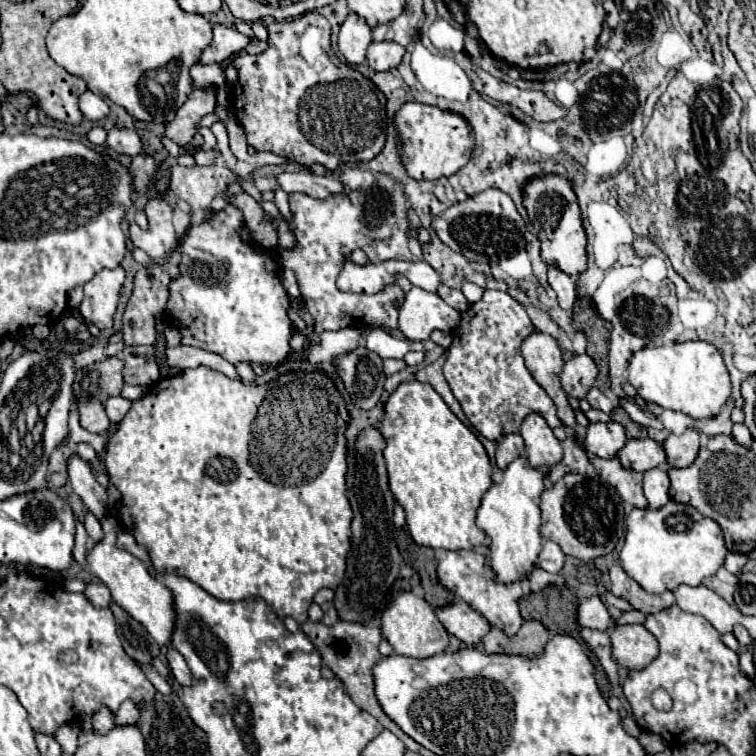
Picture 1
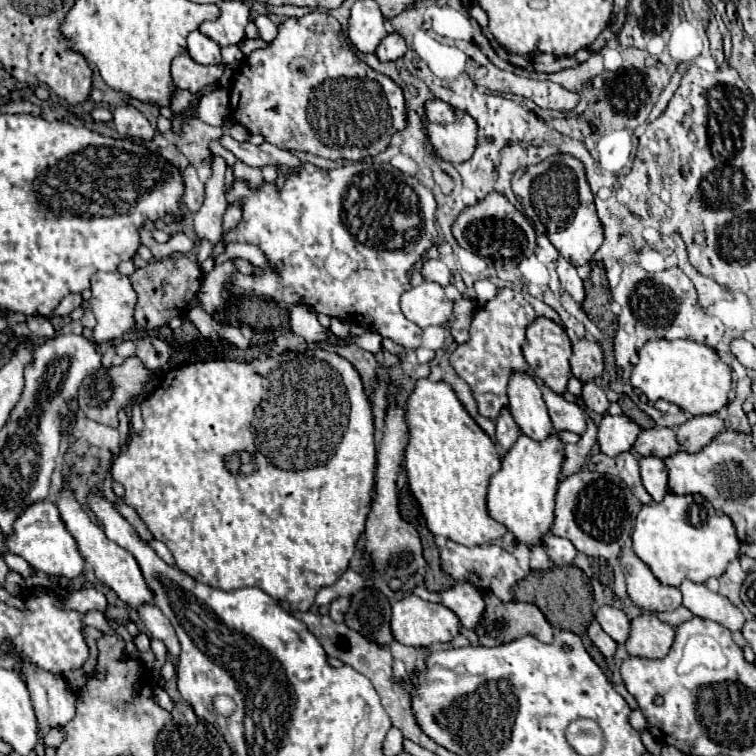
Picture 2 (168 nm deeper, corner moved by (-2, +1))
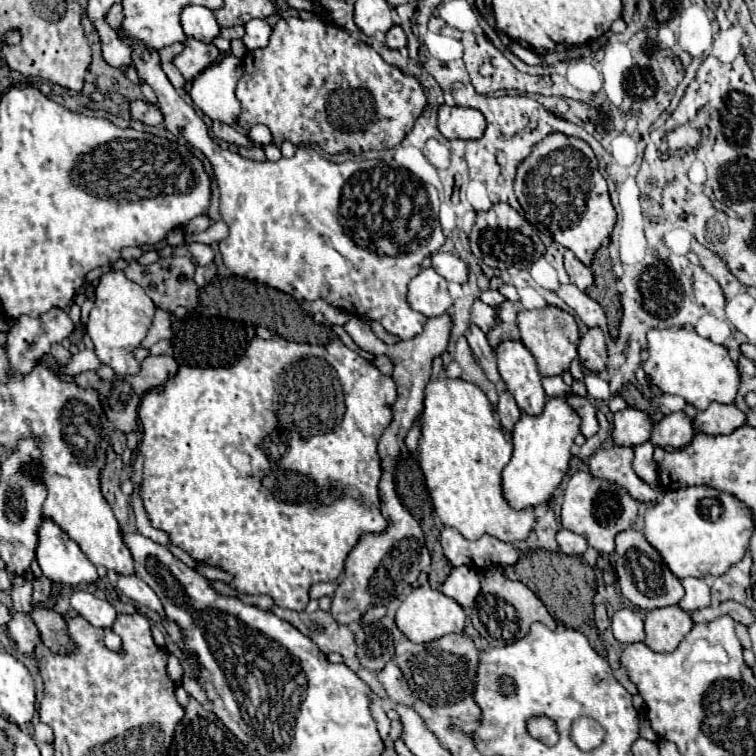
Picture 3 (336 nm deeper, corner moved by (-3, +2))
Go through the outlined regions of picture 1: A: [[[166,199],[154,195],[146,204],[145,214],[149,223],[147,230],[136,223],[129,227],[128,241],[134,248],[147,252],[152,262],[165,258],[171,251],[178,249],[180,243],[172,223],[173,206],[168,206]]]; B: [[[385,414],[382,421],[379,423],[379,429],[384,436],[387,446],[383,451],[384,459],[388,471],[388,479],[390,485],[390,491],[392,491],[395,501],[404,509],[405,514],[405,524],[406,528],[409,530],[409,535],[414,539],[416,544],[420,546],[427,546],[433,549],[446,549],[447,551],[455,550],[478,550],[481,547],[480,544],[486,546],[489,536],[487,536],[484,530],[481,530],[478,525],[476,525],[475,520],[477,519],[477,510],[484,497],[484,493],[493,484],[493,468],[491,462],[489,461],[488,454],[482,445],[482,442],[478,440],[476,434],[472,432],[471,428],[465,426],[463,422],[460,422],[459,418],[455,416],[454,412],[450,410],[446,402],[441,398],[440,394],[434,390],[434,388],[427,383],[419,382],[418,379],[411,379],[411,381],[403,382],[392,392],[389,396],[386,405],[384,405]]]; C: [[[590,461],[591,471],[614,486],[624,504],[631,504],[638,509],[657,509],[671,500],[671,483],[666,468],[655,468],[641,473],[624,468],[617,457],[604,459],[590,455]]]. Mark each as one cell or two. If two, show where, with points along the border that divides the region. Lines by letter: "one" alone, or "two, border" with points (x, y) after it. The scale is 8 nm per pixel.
A: one
B: one
C: two, border (643, 473), (642, 493), (648, 506)

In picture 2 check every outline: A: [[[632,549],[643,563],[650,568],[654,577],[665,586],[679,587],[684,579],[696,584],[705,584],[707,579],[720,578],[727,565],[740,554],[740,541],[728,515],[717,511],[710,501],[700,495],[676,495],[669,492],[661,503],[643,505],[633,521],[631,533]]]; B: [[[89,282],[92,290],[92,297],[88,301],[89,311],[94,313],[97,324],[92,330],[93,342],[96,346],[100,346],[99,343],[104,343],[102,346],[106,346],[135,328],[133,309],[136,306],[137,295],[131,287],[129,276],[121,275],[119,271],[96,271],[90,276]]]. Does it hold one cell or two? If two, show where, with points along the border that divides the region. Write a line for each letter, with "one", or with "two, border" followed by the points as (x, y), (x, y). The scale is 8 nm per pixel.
A: one
B: one

